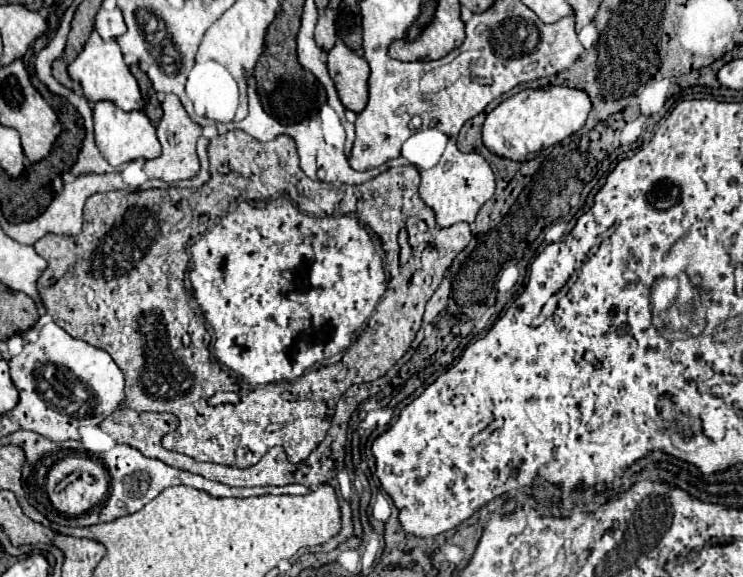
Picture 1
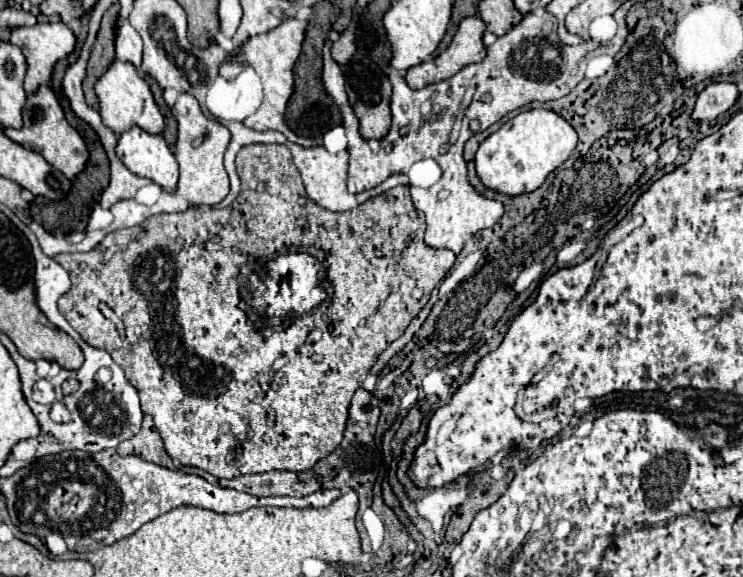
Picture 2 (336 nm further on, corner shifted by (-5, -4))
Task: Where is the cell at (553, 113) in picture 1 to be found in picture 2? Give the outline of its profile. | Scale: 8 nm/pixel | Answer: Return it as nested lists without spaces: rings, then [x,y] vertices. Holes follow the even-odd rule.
[[[532,109],[516,115],[492,133],[476,151],[476,175],[480,181],[498,193],[518,197],[536,191],[546,177],[560,167],[578,143],[578,135],[570,123],[546,109]]]

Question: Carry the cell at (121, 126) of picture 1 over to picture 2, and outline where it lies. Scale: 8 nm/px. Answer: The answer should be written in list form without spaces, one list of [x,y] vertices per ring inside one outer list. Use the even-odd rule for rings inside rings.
[[[132,127],[120,135],[116,153],[134,175],[152,179],[164,191],[174,193],[178,163],[162,135],[150,135],[140,127]]]

